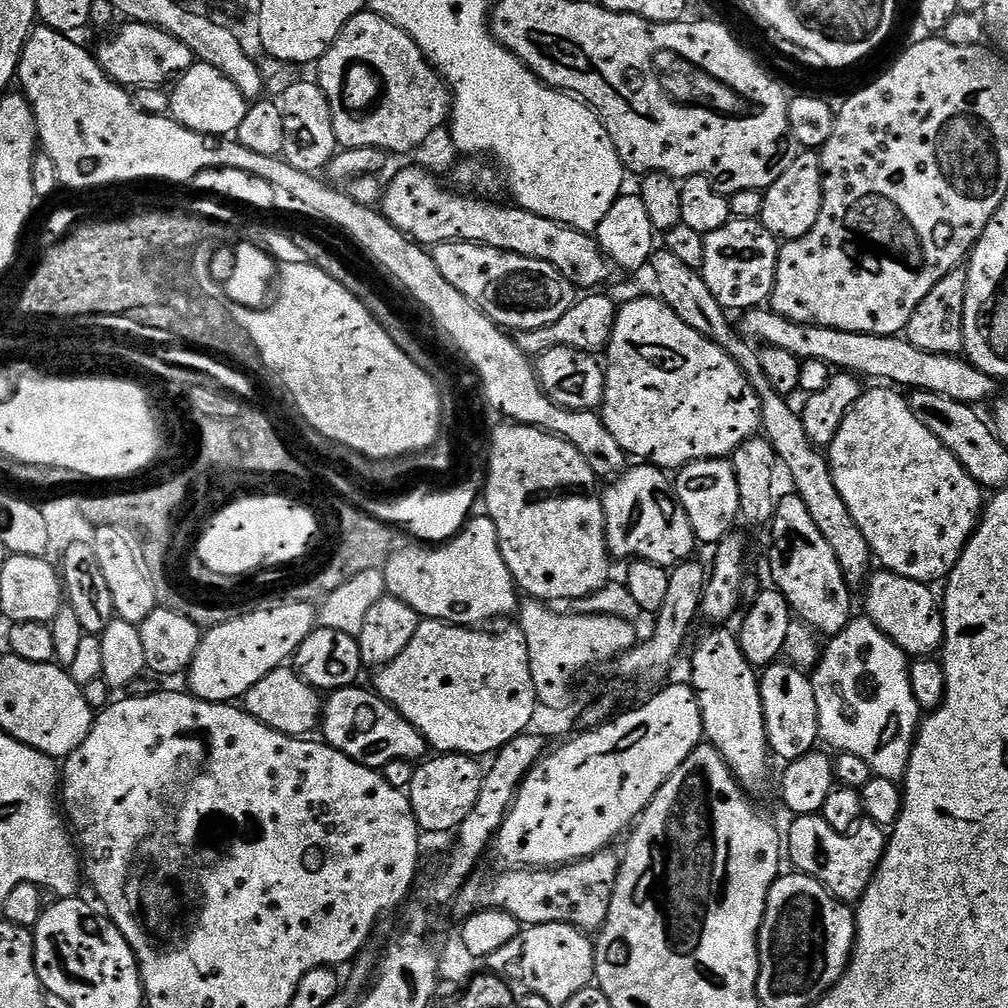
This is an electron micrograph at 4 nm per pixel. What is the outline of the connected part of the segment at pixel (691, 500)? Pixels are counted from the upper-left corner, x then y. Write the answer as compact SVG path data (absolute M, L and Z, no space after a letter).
M731 459L696 460L693 464L686 464L675 473L674 487L676 497L680 499L680 505L686 510L686 514L690 518L690 526L701 545L715 546L735 529L732 527L735 526L736 520L738 524L740 503L738 502L738 478L735 470L732 469Z

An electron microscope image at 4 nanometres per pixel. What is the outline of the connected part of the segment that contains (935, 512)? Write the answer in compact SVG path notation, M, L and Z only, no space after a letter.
M872 386L869 390L861 391L858 402L854 402L854 406L846 414L846 418L842 418L842 426L838 426L838 434L834 434L834 442L827 445L826 455L828 464L832 468L832 477L834 478L834 486L838 490L838 494L842 494L842 502L846 502L846 510L850 510L850 518L854 518L854 522L858 526L858 530L862 530L862 534L866 538L868 548L871 550L873 557L877 561L880 560L885 569L889 572L895 572L897 576L905 576L911 580L917 580L926 585L931 585L932 580L943 581L954 570L954 566L958 562L958 558L962 554L962 550L967 546L968 540L974 534L976 525L980 523L981 515L984 511L986 503L985 493L974 478L970 478L970 474L960 463L958 458L954 458L954 454L943 444L934 434L930 434L930 430L926 430L926 426L922 426L922 422L918 422L918 418L914 414L914 410L908 404L907 399L895 387L892 386Z

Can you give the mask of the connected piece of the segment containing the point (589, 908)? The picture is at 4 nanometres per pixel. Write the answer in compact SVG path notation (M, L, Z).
M612 850L595 852L585 860L575 864L565 864L558 868L541 868L529 870L518 868L504 870L487 884L480 880L467 889L466 897L472 906L500 908L503 912L514 914L521 926L534 924L567 924L574 925L589 934L599 933L610 914L610 898L618 878L621 857Z

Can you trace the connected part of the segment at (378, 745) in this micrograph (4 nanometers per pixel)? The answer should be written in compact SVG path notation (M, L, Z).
M360 687L340 688L327 693L322 704L323 743L346 754L354 762L377 770L383 770L395 760L423 761L430 752L424 735L395 706L377 696L375 691L368 689L367 692Z

